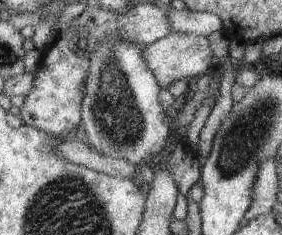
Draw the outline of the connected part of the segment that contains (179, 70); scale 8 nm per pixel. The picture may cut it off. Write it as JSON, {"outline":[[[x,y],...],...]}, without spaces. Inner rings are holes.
{"outline":[[[172,31],[142,49],[142,58],[144,58],[148,70],[154,74],[154,78],[162,90],[173,81],[187,81],[193,76],[208,73],[212,69],[212,57],[209,41],[206,37],[184,32]]]}

